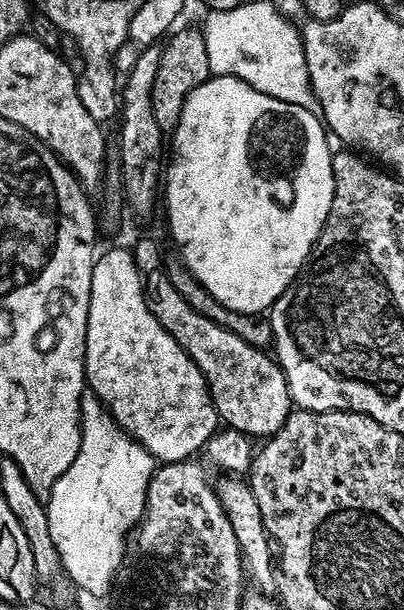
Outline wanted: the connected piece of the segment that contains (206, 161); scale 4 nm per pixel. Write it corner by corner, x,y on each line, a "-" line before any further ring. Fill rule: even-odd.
211,76
200,87
186,96
184,111
180,111
180,123
172,131
174,142
168,145
168,164
164,169
164,205
166,201
166,221
170,224
170,237
175,241
176,252
190,269
190,274
208,290
226,309
241,313
265,314
275,299
282,294
295,277
302,272
303,265
310,260
310,253
318,236
322,234
328,211
334,198
334,172
332,155
326,142
327,128
318,113
256,91
248,83
235,77

